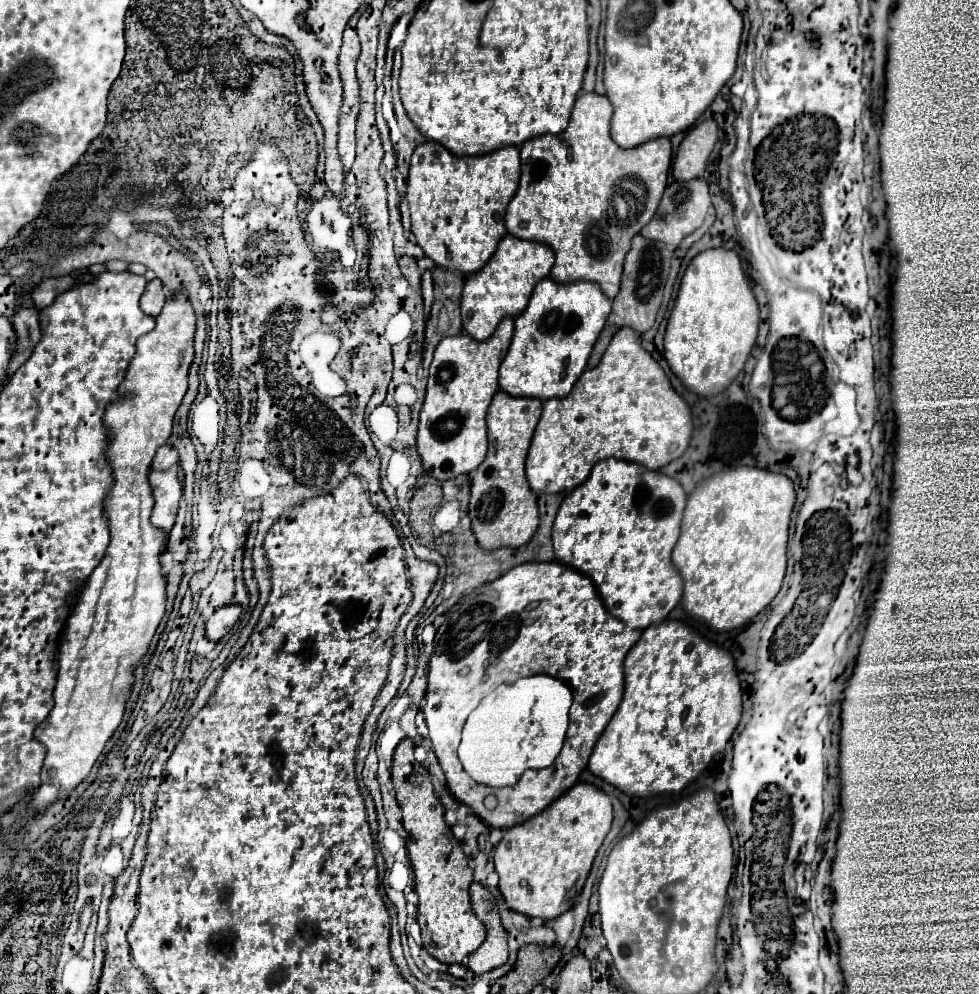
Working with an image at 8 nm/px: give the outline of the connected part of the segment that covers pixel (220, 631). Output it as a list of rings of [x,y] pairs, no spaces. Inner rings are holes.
[[[227,605],[227,607],[221,607],[217,609],[205,623],[205,633],[211,641],[219,641],[223,635],[227,635],[235,623],[239,621],[239,615],[241,615],[243,607],[241,605]]]

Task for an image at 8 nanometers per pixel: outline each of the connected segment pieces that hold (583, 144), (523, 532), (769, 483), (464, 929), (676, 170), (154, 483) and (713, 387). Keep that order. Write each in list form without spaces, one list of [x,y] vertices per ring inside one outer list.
[[[581,91],[577,95],[569,125],[559,135],[541,135],[527,139],[521,151],[521,181],[519,189],[507,205],[505,227],[507,233],[539,241],[549,245],[555,251],[555,267],[551,269],[551,277],[559,283],[571,283],[579,279],[595,281],[601,285],[607,297],[615,297],[619,291],[621,275],[623,275],[623,259],[629,251],[631,237],[641,231],[643,225],[655,215],[661,195],[667,187],[667,175],[671,167],[671,141],[651,139],[639,147],[623,149],[619,147],[609,133],[613,107],[605,95],[597,95],[595,91]]]
[[[499,391],[489,405],[489,451],[471,479],[469,501],[471,529],[479,545],[487,551],[499,547],[521,547],[535,535],[539,525],[537,495],[529,487],[525,475],[525,459],[533,431],[541,417],[541,405],[541,399],[511,399],[511,395],[503,395],[503,391]]]
[[[731,467],[715,473],[687,497],[673,565],[683,577],[683,607],[717,631],[749,623],[779,593],[787,567],[789,523],[795,507],[793,481],[759,467]]]
[[[403,739],[393,755],[393,787],[397,803],[403,809],[403,827],[411,839],[405,841],[411,867],[415,873],[415,891],[419,895],[417,919],[421,925],[423,947],[441,963],[461,963],[485,941],[485,927],[475,917],[469,901],[469,885],[473,869],[467,865],[467,855],[445,823],[445,807],[433,791],[427,769],[413,757],[415,745]]]
[[[705,119],[695,127],[691,127],[677,149],[673,161],[673,177],[677,181],[689,181],[701,177],[717,139],[719,139],[719,127],[715,119]]]
[[[151,471],[149,483],[153,489],[155,503],[157,503],[153,509],[153,525],[169,533],[177,517],[183,485],[177,477],[177,471]]]
[[[707,249],[695,255],[685,269],[681,279],[681,287],[669,315],[667,331],[665,331],[665,359],[671,371],[683,381],[683,385],[695,391],[701,397],[709,397],[721,393],[743,369],[755,341],[757,341],[757,325],[759,325],[759,303],[751,289],[749,279],[743,273],[741,259],[731,249]]]

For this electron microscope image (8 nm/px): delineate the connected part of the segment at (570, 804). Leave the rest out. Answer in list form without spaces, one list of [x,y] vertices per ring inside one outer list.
[[[577,783],[539,815],[505,829],[501,843],[495,847],[493,861],[507,905],[517,913],[543,921],[571,909],[611,829],[611,821],[613,807],[609,795],[591,783]]]

